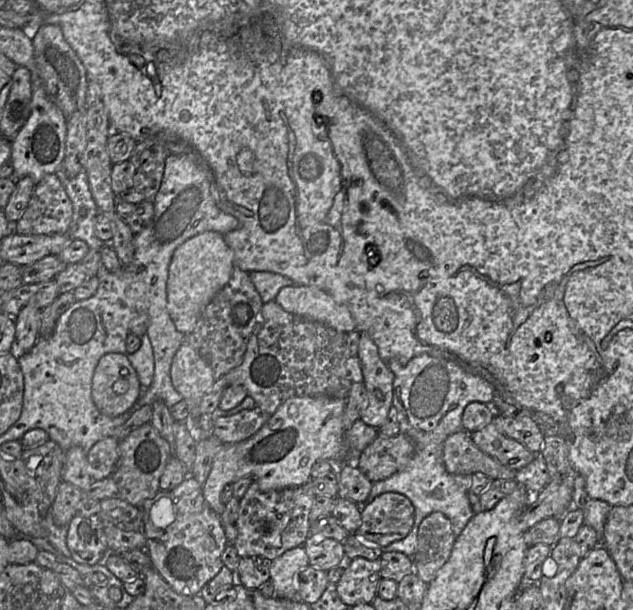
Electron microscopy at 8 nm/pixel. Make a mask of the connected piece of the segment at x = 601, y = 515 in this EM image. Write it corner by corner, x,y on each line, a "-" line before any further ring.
577,474
574,480
573,507
582,510
584,524
595,529
599,544
602,545
605,522
612,506
603,500
591,498
586,491
585,478
580,474

